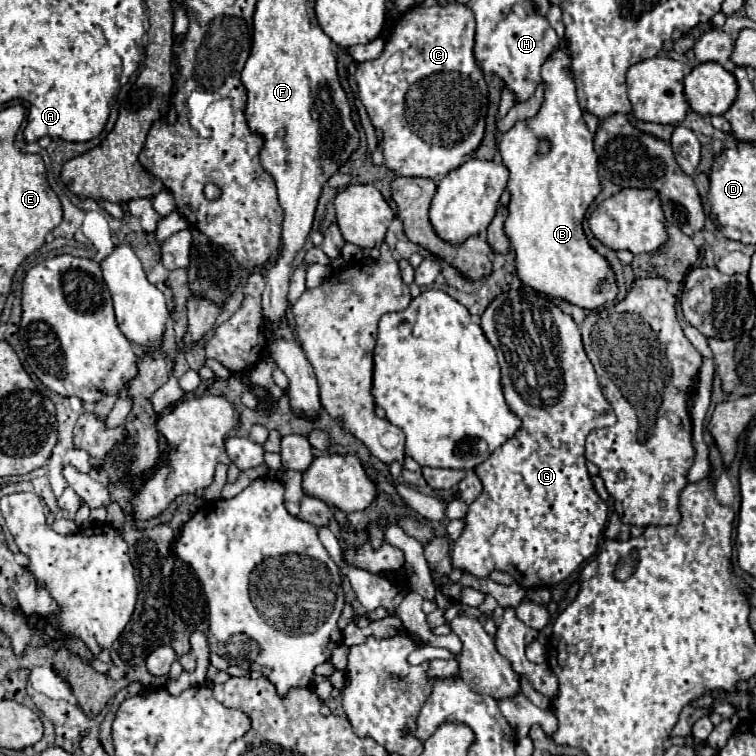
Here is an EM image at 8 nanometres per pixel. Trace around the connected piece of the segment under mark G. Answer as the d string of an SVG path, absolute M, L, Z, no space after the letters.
M521 287L519 303L519 291L501 293L483 313L481 329L497 351L507 407L523 423L521 431L513 439L495 449L485 463L473 469L483 483L483 491L469 505L469 511L463 517L465 527L451 551L453 567L477 577L487 577L495 569L505 571L523 589L537 585L551 587L565 581L597 551L599 535L607 523L607 505L597 495L587 471L583 443L593 429L613 425L615 411L603 397L595 369L585 355L579 325L545 295L529 287Z

